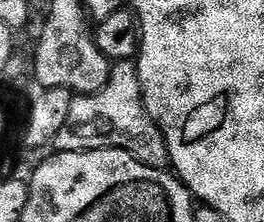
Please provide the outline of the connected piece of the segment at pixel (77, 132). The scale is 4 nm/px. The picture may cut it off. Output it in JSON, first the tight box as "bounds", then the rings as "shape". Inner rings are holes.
{"bounds":[53,61,170,170],"shape":[[[134,61],[116,63],[106,87],[97,93],[74,97],[67,121],[53,144],[60,153],[114,149],[127,151],[139,162],[158,170],[170,167],[167,141],[148,116],[140,90],[138,65]]]}

